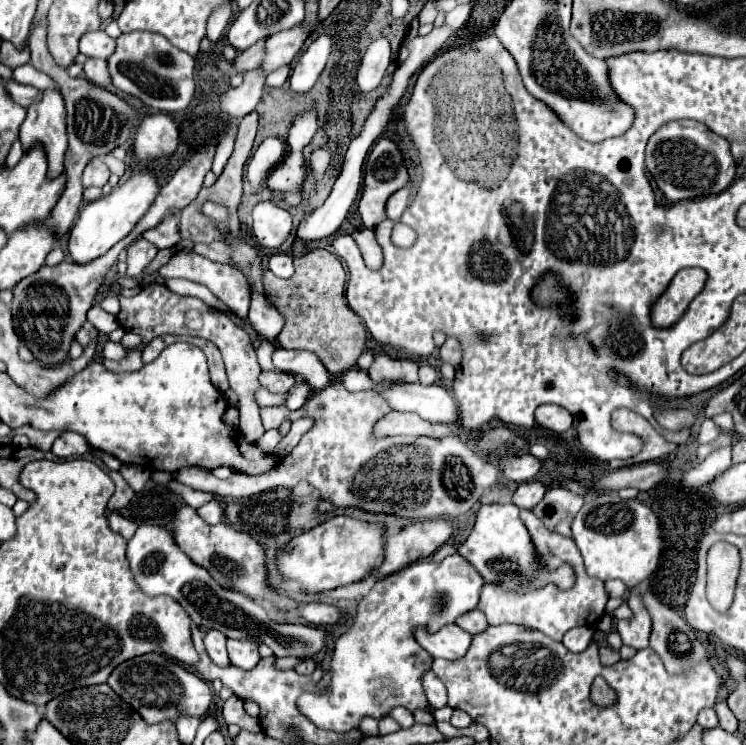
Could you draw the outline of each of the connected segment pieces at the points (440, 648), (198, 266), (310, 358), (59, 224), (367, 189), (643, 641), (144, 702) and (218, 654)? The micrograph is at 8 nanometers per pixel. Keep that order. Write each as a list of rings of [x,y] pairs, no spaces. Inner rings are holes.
[[[453,623],[445,625],[437,633],[429,633],[427,629],[417,627],[415,639],[433,657],[443,657],[443,659],[451,659],[451,661],[461,659],[471,645],[471,635]]]
[[[175,253],[175,255],[171,257],[171,261],[159,269],[159,275],[161,275],[163,279],[165,279],[165,277],[181,277],[181,279],[189,279],[189,281],[201,283],[201,285],[209,287],[223,303],[227,303],[227,307],[229,307],[237,317],[247,317],[251,291],[249,291],[249,285],[245,283],[243,273],[237,271],[237,269],[233,269],[233,267],[215,263],[215,261],[211,261],[211,259],[203,257],[203,255],[197,255],[197,253]]]
[[[277,347],[273,353],[273,365],[279,371],[299,375],[313,391],[325,389],[331,381],[331,375],[327,373],[325,365],[319,363],[319,357],[315,357],[315,353],[311,351],[289,351]]]
[[[43,17],[31,31],[29,35],[29,49],[31,49],[31,65],[43,73],[47,73],[57,85],[59,91],[65,99],[65,107],[67,107],[67,137],[69,137],[69,147],[65,153],[65,175],[67,175],[67,187],[65,193],[61,195],[61,199],[57,201],[57,205],[53,207],[51,215],[49,215],[49,227],[55,229],[55,233],[61,237],[65,231],[71,229],[79,207],[83,205],[83,185],[81,185],[81,173],[87,167],[87,161],[91,161],[91,157],[103,157],[107,153],[111,153],[113,149],[125,145],[139,121],[141,121],[141,113],[137,107],[129,105],[125,99],[121,99],[119,95],[103,89],[103,87],[95,87],[91,81],[87,79],[71,79],[67,77],[67,71],[61,69],[59,65],[55,65],[49,49],[47,49],[47,17]]]
[[[379,139],[373,145],[373,149],[369,151],[367,159],[365,159],[365,179],[363,179],[363,191],[361,191],[359,209],[357,209],[365,227],[373,229],[383,219],[387,219],[385,203],[387,203],[391,193],[395,193],[397,189],[407,185],[407,179],[409,179],[409,173],[407,173],[407,167],[401,163],[399,147],[393,141],[389,141],[389,139]]]
[[[646,579],[631,590],[629,607],[635,613],[635,617],[629,619],[629,621],[619,621],[617,623],[617,631],[623,639],[623,645],[635,647],[635,649],[649,647],[649,637],[653,623],[651,623],[651,615],[647,613],[647,607],[643,605],[643,597],[641,597],[641,593],[647,591],[649,582],[650,579]]]
[[[147,653],[147,655],[141,655],[141,657],[121,663],[115,669],[115,673],[111,673],[107,683],[149,725],[159,723],[159,721],[173,721],[175,723],[177,717],[203,719],[203,717],[207,717],[209,707],[213,703],[213,693],[211,693],[211,687],[207,681],[203,681],[195,673],[189,673],[173,659],[163,657],[159,653]]]
[[[211,629],[205,633],[205,649],[217,665],[229,665],[225,641],[227,641],[227,637],[223,637],[223,633],[219,633],[217,629]]]

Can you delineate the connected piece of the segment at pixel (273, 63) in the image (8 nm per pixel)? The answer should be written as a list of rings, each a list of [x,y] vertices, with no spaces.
[[[303,21],[291,29],[285,29],[285,31],[271,35],[267,39],[267,57],[265,57],[261,67],[265,67],[265,71],[271,73],[281,65],[291,63],[293,57],[301,51],[309,33],[311,33],[311,29],[307,29],[307,25]]]

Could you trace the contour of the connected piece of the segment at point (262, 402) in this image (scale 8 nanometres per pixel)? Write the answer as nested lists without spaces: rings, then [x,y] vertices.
[[[259,387],[255,393],[257,393],[257,395],[255,395],[255,397],[257,397],[255,401],[257,401],[259,407],[265,407],[265,405],[281,405],[283,399],[285,399],[285,395],[273,395],[273,393],[267,391],[265,387]]]

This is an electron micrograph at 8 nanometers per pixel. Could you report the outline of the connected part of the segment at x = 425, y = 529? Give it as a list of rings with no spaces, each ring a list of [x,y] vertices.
[[[425,519],[403,527],[401,533],[387,537],[385,563],[373,577],[385,577],[399,569],[409,567],[419,559],[427,559],[453,535],[453,523],[449,519]]]

